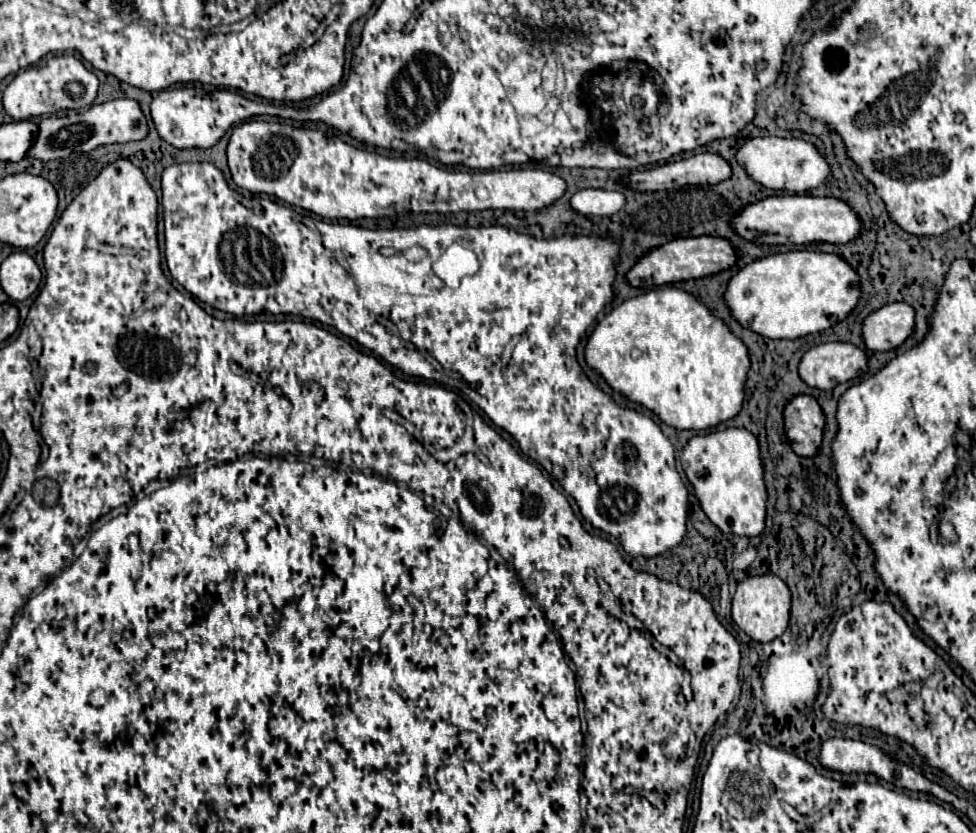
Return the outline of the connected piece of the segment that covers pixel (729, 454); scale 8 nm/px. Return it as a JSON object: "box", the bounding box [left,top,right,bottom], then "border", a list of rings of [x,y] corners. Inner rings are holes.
{"box":[681,427,767,537],"border":[[[737,427],[693,435],[681,451],[681,467],[695,489],[701,509],[723,533],[755,537],[763,531],[767,491],[755,435]]]}

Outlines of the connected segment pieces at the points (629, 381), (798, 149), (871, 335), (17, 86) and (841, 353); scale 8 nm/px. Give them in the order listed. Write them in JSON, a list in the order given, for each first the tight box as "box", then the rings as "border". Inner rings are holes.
[{"box":[585,287,749,431],"border":[[[661,287],[661,289],[651,289],[647,293],[641,293],[637,297],[631,297],[627,301],[623,301],[619,307],[615,307],[613,311],[609,311],[593,329],[593,333],[589,335],[587,339],[587,345],[585,345],[585,361],[587,365],[611,387],[615,389],[617,393],[621,393],[623,397],[627,397],[629,401],[653,411],[663,423],[675,427],[675,429],[695,429],[695,431],[701,431],[701,429],[709,429],[709,427],[715,427],[717,423],[721,421],[727,421],[731,417],[735,417],[741,409],[741,403],[743,403],[743,385],[745,385],[745,377],[747,377],[747,371],[749,371],[749,357],[747,357],[747,347],[741,339],[737,339],[721,319],[713,317],[709,313],[709,309],[693,295],[681,291],[681,289],[675,289],[675,287]],[[637,347],[643,351],[643,355],[639,359],[631,359],[631,349]]]},{"box":[737,137,829,193],"border":[[[753,137],[747,139],[737,155],[737,163],[749,171],[751,179],[757,179],[763,187],[777,189],[777,191],[789,191],[789,193],[805,193],[813,187],[819,187],[829,175],[829,165],[825,159],[817,153],[817,149],[803,141],[803,139],[783,139],[783,137]]]},{"box":[861,303,915,351],"border":[[[887,303],[871,311],[863,325],[861,337],[871,351],[889,351],[899,347],[913,331],[915,311],[907,303]]]},{"box":[3,55,99,121],"border":[[[71,55],[51,57],[45,65],[29,67],[15,75],[15,79],[7,85],[3,93],[3,107],[7,115],[11,115],[15,121],[49,115],[63,109],[81,109],[93,103],[97,87],[99,87],[97,75],[89,71],[79,59]]]},{"box":[799,343,867,389],"border":[[[821,343],[807,349],[799,361],[799,377],[815,389],[833,389],[867,371],[867,355],[851,343]]]}]

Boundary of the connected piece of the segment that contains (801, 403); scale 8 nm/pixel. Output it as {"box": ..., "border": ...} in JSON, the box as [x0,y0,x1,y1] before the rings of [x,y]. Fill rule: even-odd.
{"box":[783,395,825,457],"border":[[[795,395],[783,409],[785,439],[799,457],[817,453],[823,439],[825,417],[817,401],[809,395]]]}

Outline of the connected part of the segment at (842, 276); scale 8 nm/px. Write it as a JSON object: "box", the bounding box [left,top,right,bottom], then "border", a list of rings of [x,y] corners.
{"box":[725,251,859,339],"border":[[[789,251],[757,259],[727,283],[725,303],[745,327],[767,339],[797,339],[829,329],[847,317],[859,299],[859,277],[841,257],[817,251]]]}

